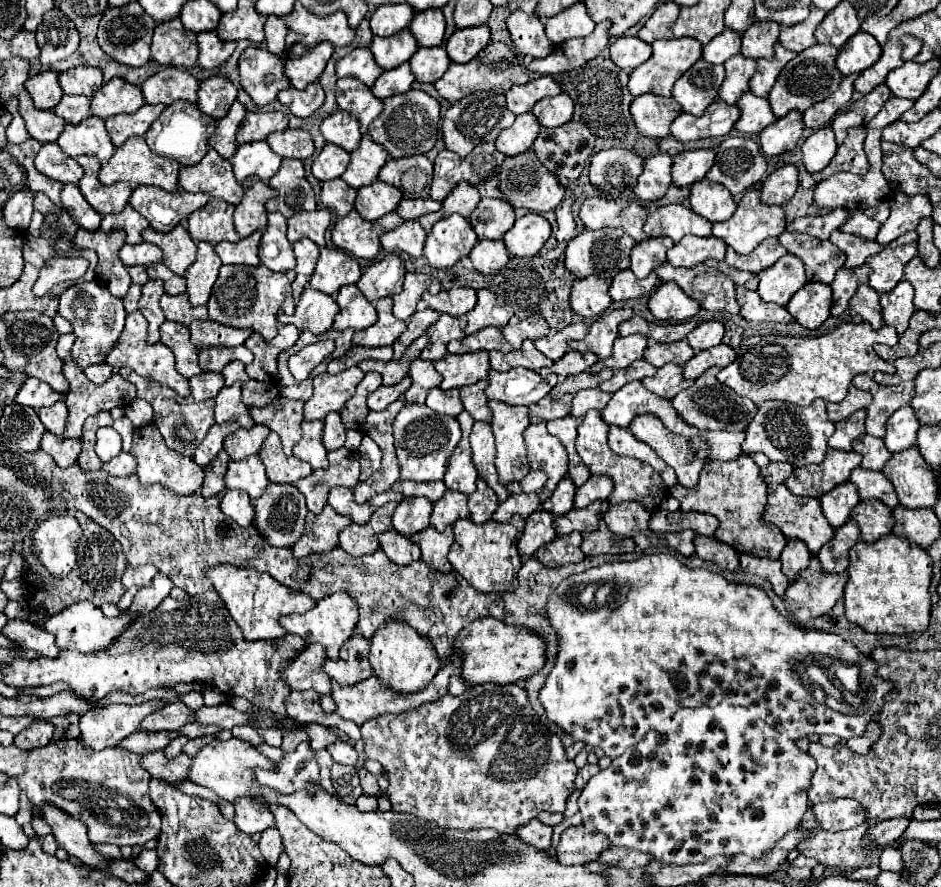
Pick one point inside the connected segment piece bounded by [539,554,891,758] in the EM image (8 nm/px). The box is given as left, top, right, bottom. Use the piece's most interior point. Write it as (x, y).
(638, 641)

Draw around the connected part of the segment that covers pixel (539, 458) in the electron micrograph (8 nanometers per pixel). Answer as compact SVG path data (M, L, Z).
M531 424L525 430L527 458L533 470L541 470L547 474L545 488L555 490L557 482L567 474L567 456L565 448L559 444L555 436L551 436L545 424Z

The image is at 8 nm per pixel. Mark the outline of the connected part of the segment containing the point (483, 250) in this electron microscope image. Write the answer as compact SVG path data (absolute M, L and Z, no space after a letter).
M479 240L469 254L473 266L481 274L497 274L501 268L507 266L509 254L503 240Z

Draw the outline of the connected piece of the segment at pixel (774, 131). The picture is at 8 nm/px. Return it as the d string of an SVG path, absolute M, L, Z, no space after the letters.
M793 110L789 116L779 118L773 126L767 126L759 138L761 138L761 148L765 156L779 156L787 150L793 150L803 136L805 124L801 118L801 112Z

